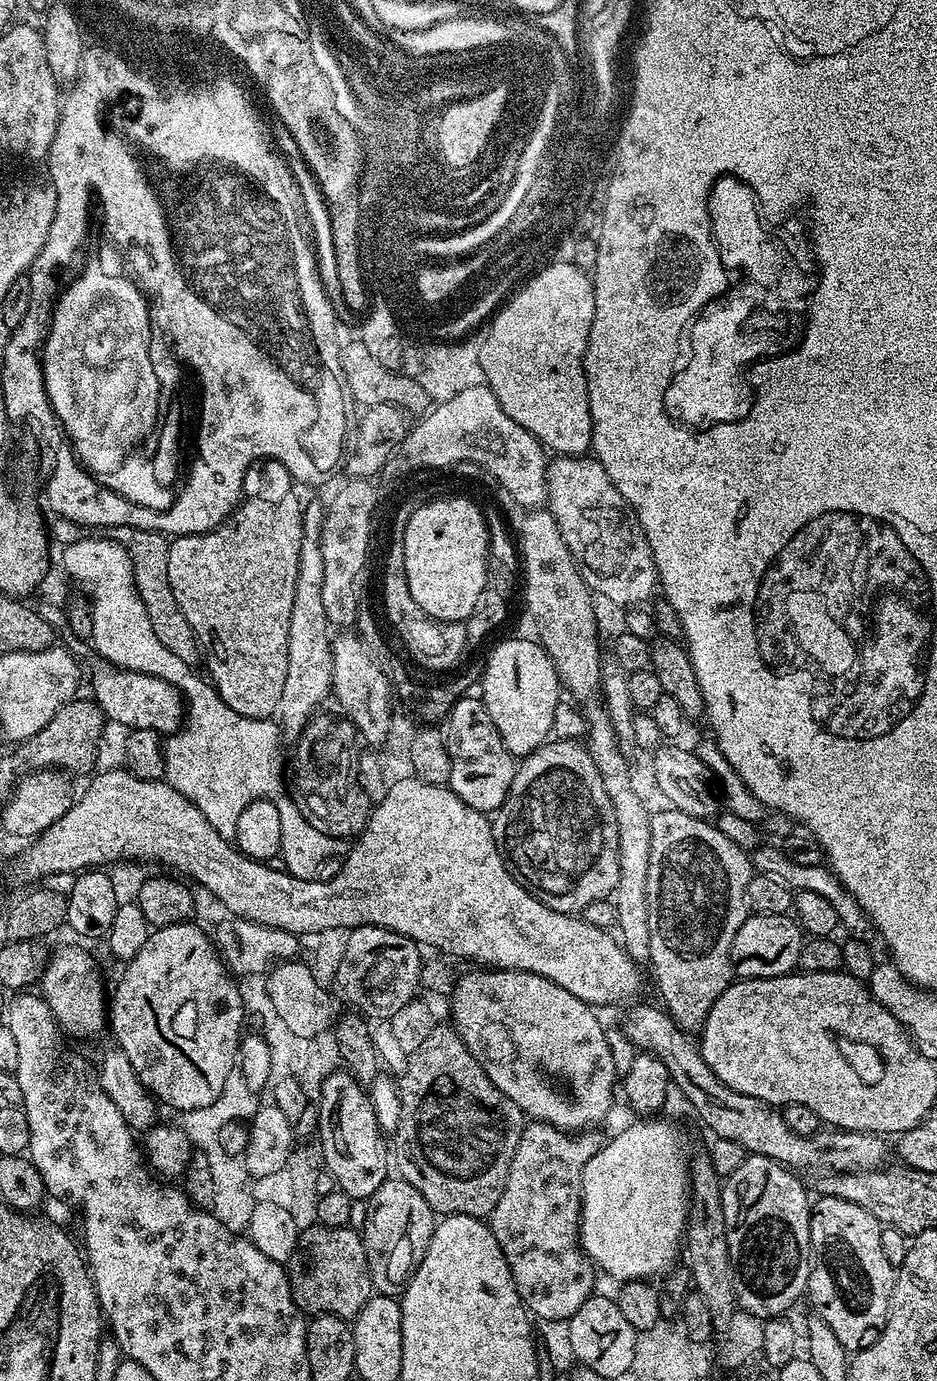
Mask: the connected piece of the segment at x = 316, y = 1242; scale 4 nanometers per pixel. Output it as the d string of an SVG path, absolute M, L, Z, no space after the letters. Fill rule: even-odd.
M315 1223L312 1228L301 1231L296 1249L288 1259L286 1271L288 1285L292 1287L292 1297L296 1307L305 1314L321 1316L343 1316L354 1318L366 1306L366 1302L374 1294L372 1279L368 1273L368 1259L364 1249L364 1237L355 1227L327 1228Z

